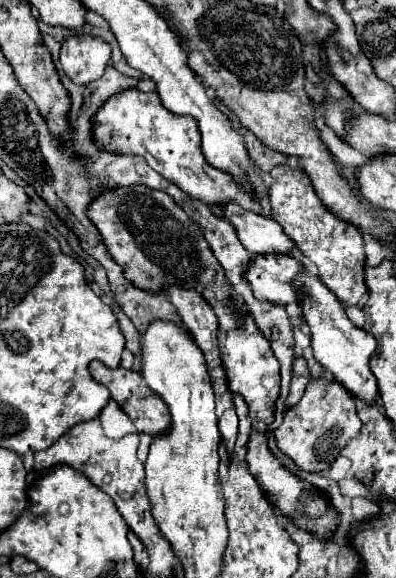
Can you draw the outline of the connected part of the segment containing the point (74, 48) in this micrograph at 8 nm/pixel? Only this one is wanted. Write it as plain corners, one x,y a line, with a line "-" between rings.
69,36
61,46
59,62
63,72
75,84
91,84
99,80
111,58
111,48
107,42
95,36

